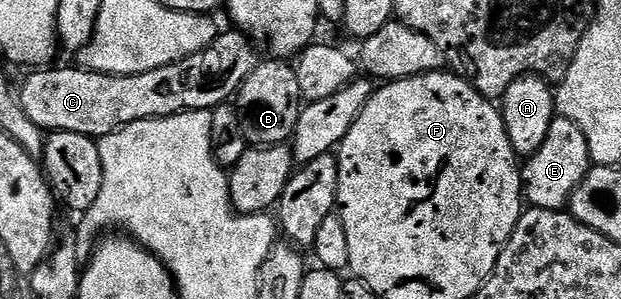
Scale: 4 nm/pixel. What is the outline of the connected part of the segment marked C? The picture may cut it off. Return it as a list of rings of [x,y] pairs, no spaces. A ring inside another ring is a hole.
[[[220,31],[208,48],[189,54],[189,58],[141,74],[110,76],[104,72],[88,72],[82,66],[47,66],[32,71],[23,88],[21,84],[25,114],[47,134],[72,132],[102,138],[133,122],[216,108],[238,93],[257,63],[256,45],[251,37],[245,32],[230,31]]]

